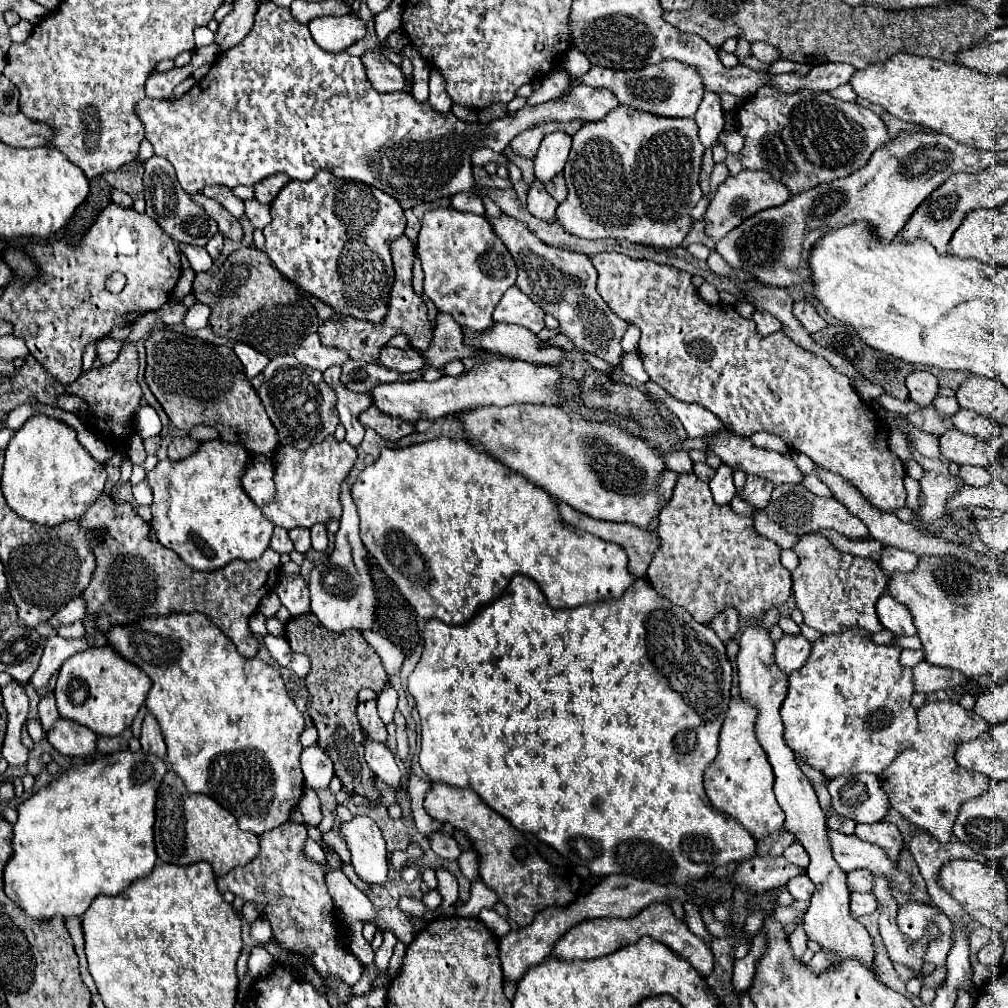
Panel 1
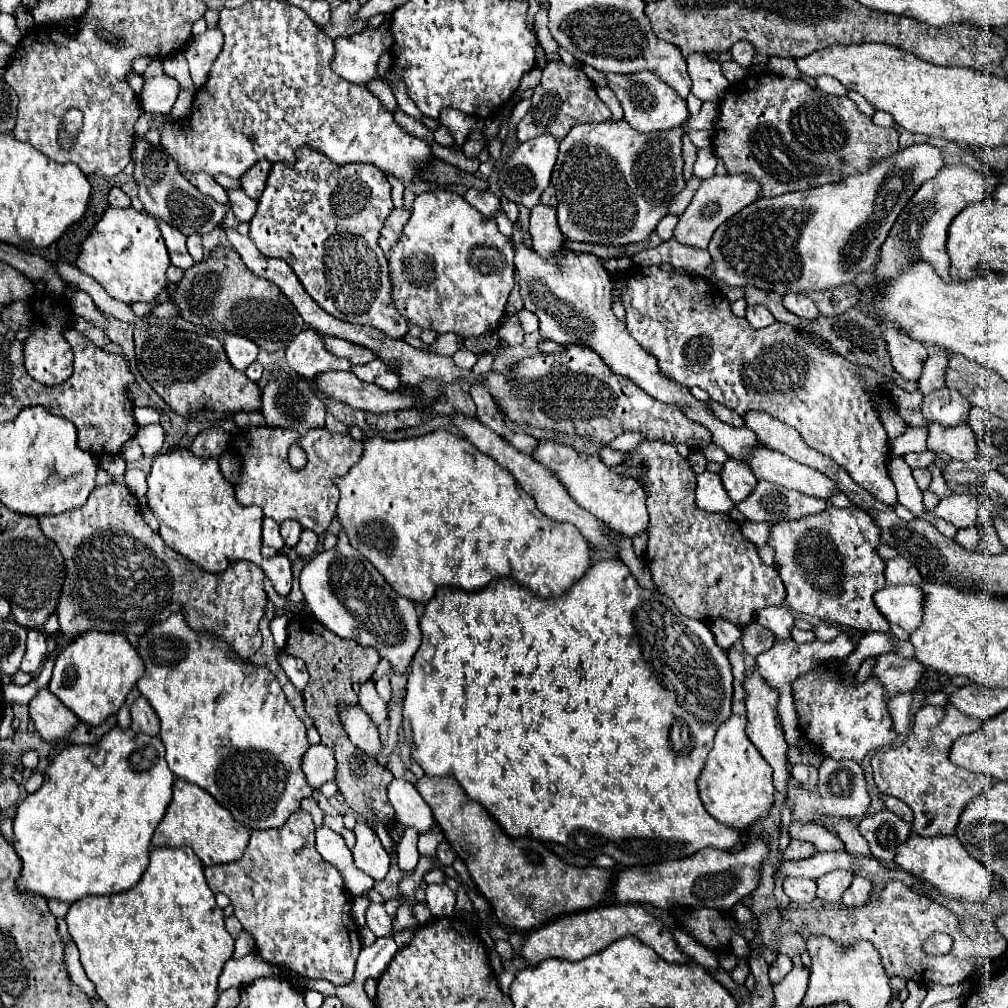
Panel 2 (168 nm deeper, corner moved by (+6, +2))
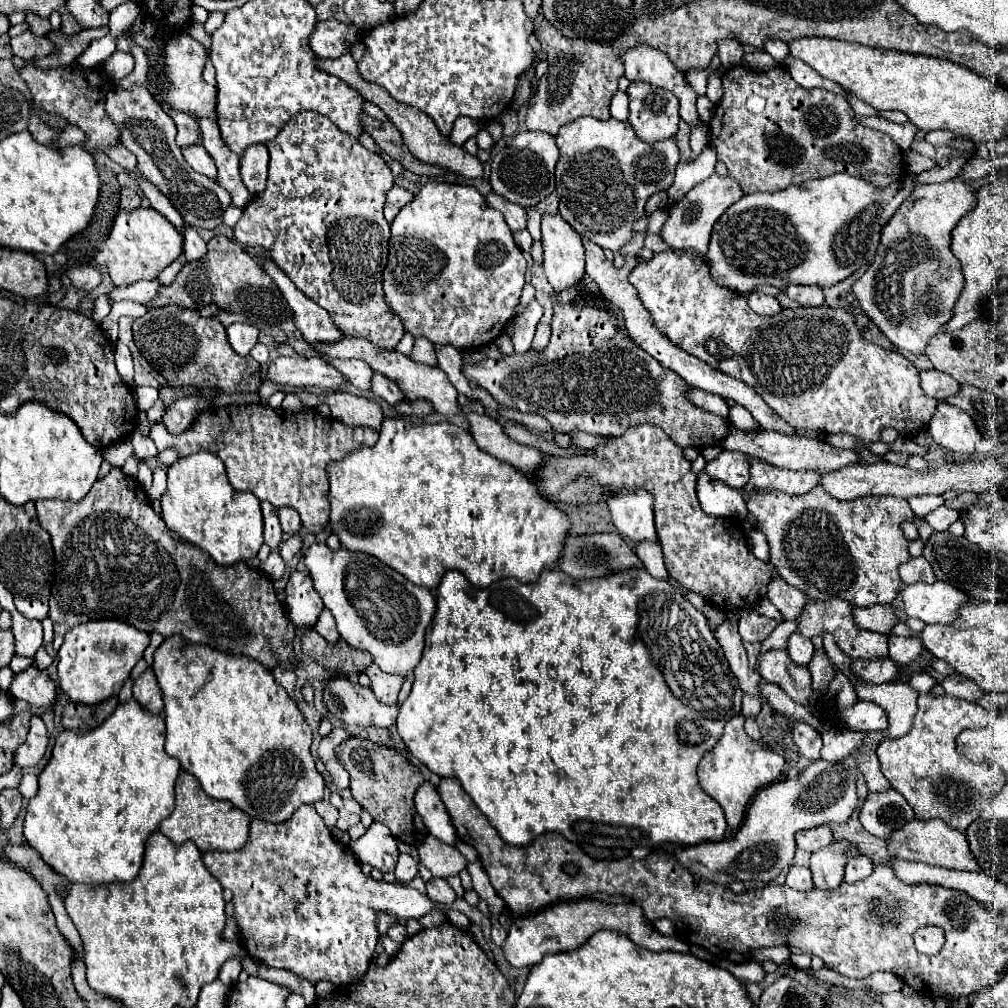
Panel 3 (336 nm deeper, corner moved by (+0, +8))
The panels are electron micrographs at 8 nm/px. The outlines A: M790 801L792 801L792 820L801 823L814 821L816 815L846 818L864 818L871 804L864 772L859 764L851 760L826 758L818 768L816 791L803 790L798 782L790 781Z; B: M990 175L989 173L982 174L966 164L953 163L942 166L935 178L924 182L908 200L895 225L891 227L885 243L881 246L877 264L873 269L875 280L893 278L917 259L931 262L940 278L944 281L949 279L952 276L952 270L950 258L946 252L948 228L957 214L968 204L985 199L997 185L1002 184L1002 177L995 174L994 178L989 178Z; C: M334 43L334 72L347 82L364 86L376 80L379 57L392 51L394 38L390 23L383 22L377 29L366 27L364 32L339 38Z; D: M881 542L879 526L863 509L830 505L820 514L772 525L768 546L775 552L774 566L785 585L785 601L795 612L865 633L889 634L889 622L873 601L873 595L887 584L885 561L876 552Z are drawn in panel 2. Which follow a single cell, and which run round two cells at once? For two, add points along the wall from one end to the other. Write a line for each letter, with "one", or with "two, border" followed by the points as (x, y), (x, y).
A: one
B: one
C: one
D: one

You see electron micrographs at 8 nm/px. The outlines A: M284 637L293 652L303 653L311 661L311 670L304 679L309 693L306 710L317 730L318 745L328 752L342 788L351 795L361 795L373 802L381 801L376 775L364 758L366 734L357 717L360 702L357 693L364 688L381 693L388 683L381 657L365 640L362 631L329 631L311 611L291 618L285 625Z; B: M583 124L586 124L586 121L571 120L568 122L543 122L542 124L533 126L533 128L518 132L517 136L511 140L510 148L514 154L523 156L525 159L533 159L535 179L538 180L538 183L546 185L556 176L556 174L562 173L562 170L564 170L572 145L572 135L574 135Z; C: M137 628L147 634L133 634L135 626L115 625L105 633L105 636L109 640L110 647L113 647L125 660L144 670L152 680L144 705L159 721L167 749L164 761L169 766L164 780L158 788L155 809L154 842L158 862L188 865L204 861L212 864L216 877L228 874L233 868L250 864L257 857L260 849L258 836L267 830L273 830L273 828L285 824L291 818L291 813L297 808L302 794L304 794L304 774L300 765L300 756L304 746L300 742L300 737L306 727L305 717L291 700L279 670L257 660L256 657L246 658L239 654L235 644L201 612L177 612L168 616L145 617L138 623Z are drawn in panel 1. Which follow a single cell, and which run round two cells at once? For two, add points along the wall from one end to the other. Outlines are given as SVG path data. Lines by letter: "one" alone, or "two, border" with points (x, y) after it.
A: one
B: two, border (571, 135), (560, 130), (549, 133), (540, 142), (532, 158)
C: two, border (169, 769), (190, 791), (205, 793), (215, 799), (243, 830), (251, 831), (257, 837)

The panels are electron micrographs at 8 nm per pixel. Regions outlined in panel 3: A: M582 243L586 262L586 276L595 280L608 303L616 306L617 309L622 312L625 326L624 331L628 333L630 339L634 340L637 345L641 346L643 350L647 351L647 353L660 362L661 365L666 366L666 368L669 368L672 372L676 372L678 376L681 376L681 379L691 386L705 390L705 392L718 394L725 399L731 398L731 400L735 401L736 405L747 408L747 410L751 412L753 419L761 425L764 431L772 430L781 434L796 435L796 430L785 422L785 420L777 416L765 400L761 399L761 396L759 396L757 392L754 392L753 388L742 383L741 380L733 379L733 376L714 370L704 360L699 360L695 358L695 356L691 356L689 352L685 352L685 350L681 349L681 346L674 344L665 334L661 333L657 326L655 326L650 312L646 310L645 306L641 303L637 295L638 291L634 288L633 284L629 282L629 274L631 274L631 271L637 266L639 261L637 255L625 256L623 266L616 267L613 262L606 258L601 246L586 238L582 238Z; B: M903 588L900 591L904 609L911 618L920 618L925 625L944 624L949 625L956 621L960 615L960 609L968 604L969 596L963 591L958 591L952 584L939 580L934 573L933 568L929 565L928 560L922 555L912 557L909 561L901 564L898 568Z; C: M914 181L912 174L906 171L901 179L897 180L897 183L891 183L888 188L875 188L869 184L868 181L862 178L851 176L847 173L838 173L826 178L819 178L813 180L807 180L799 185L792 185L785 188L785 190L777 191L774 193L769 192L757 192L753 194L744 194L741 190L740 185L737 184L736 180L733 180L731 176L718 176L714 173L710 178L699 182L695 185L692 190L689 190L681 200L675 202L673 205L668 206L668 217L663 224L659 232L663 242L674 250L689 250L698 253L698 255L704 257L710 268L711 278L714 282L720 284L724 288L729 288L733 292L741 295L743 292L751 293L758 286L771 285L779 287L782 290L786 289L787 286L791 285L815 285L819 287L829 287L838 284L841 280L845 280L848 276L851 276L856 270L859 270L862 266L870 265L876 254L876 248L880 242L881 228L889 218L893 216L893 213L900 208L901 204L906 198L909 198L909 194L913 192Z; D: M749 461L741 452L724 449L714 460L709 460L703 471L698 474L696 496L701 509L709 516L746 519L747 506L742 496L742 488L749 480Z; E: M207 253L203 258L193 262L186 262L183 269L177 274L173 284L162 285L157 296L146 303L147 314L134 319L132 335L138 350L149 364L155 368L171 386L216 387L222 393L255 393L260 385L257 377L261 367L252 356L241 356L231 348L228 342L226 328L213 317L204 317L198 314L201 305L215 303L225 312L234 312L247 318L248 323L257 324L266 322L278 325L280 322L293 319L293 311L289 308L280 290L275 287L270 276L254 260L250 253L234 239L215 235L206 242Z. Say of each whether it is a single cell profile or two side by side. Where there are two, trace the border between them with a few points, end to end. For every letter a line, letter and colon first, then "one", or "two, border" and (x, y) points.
A: one
B: two, border (937, 579), (932, 583), (917, 581), (904, 585)
C: two, border (744, 195), (737, 199), (712, 226), (704, 256)
D: two, border (702, 471), (714, 479), (718, 479), (741, 491)
E: two, border (148, 309), (174, 303), (177, 306), (197, 311)

